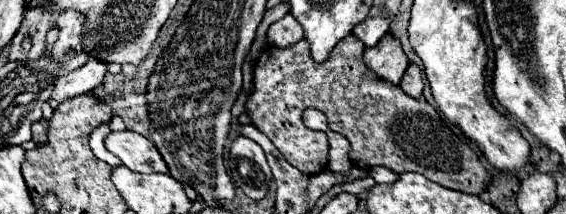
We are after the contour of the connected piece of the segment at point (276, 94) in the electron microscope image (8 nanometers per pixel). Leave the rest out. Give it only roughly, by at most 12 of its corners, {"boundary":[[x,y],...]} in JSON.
{"boundary":[[268,45],[246,113],[306,175],[328,165],[316,107],[352,165],[478,195],[488,171],[424,99],[362,61]]}

